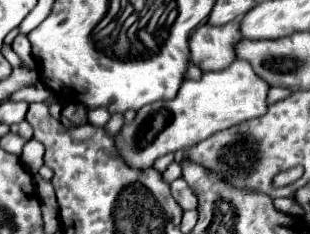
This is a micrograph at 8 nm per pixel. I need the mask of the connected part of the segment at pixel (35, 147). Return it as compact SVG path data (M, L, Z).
M35 139L28 141L23 147L22 165L30 174L37 174L44 164L44 152L44 145Z

